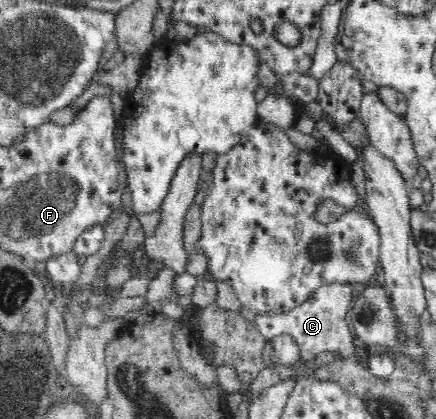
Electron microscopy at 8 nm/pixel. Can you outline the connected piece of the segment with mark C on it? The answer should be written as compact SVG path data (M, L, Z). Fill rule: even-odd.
M324 283L316 287L304 302L286 310L257 313L253 322L262 336L268 340L282 334L291 336L298 345L301 357L309 363L312 363L314 358L322 352L336 354L341 360L352 359L358 341L354 340L354 334L350 330L347 319L348 311L351 310L350 304L352 304L351 292L348 283Z

